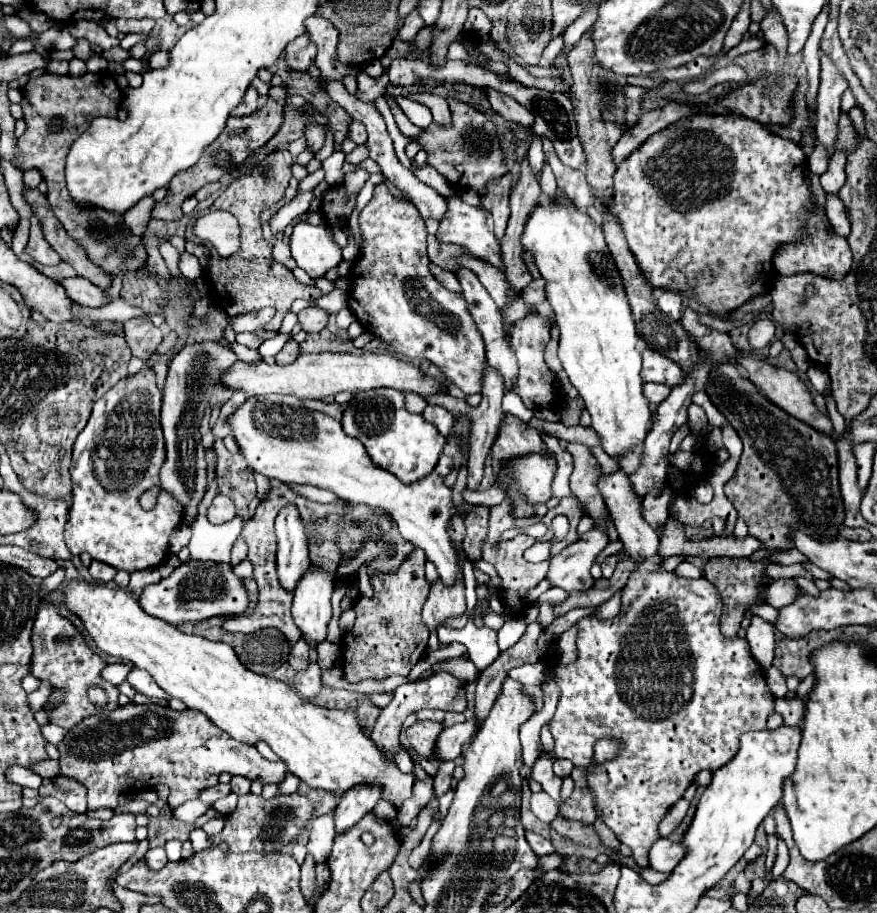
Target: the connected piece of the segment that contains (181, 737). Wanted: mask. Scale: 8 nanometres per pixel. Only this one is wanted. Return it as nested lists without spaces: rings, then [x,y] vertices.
[[[129,703],[105,715],[85,717],[65,733],[57,749],[61,753],[59,775],[71,777],[87,787],[89,809],[115,809],[119,795],[131,789],[153,789],[159,783],[169,787],[169,807],[175,809],[187,799],[197,799],[203,789],[215,787],[223,771],[247,777],[249,781],[259,779],[263,785],[281,783],[287,773],[285,763],[263,759],[255,747],[233,741],[205,715],[191,709],[177,713],[157,703]]]

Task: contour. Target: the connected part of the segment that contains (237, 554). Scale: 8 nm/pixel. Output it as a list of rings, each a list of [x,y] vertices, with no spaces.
[[[239,539],[239,541],[233,545],[229,565],[231,565],[231,567],[235,567],[235,565],[239,565],[239,563],[241,563],[241,561],[245,561],[245,559],[247,559],[247,543]]]

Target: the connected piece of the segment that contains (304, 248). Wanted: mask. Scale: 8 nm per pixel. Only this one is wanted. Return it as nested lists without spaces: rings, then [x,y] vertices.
[[[297,225],[291,235],[291,253],[301,269],[307,271],[311,279],[325,277],[329,269],[339,267],[343,261],[341,247],[335,243],[333,233],[325,225]]]

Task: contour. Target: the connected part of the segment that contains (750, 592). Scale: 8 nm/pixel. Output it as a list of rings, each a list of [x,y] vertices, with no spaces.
[[[713,557],[705,563],[703,575],[717,587],[719,595],[723,597],[723,613],[721,613],[721,633],[725,637],[735,637],[737,629],[747,613],[747,609],[753,603],[763,603],[765,601],[765,569],[771,561],[761,559],[761,561],[751,561],[751,559],[729,559],[729,557]]]

